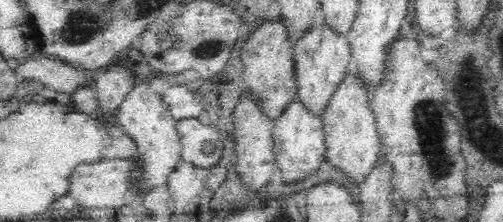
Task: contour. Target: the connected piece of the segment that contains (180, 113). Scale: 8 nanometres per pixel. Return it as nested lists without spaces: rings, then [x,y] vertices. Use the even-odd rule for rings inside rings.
[[[171,86],[161,97],[162,104],[167,107],[176,122],[197,118],[204,109],[197,92],[184,86]]]

